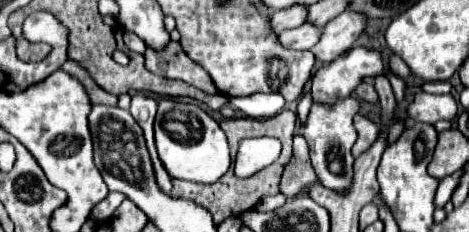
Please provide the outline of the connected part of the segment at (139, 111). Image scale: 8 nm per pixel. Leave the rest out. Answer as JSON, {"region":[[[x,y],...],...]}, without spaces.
{"region":[[[135,94],[131,98],[131,108],[129,108],[131,116],[137,120],[137,124],[143,124],[143,134],[145,134],[145,140],[153,140],[153,120],[155,120],[155,112],[157,112],[157,102],[145,94]]]}

